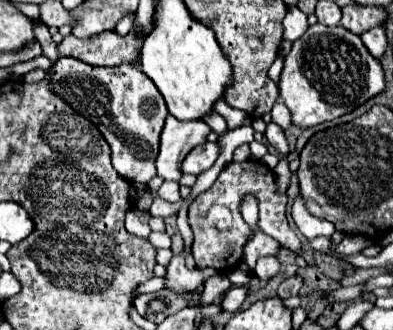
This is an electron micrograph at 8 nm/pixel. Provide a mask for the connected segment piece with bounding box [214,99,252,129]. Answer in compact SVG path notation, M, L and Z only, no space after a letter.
M222 99L214 105L214 111L220 113L226 123L228 123L228 129L236 129L236 127L242 127L242 125L250 125L252 123L252 117L244 111L238 111L238 109L232 109L230 105L226 105Z

